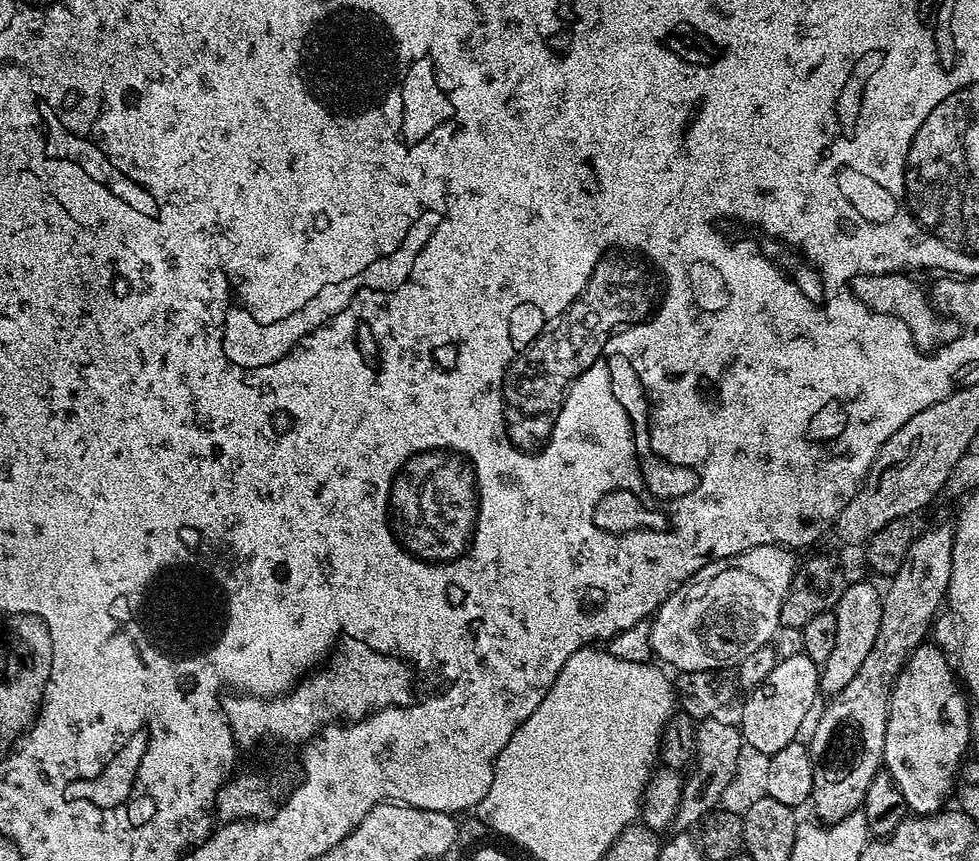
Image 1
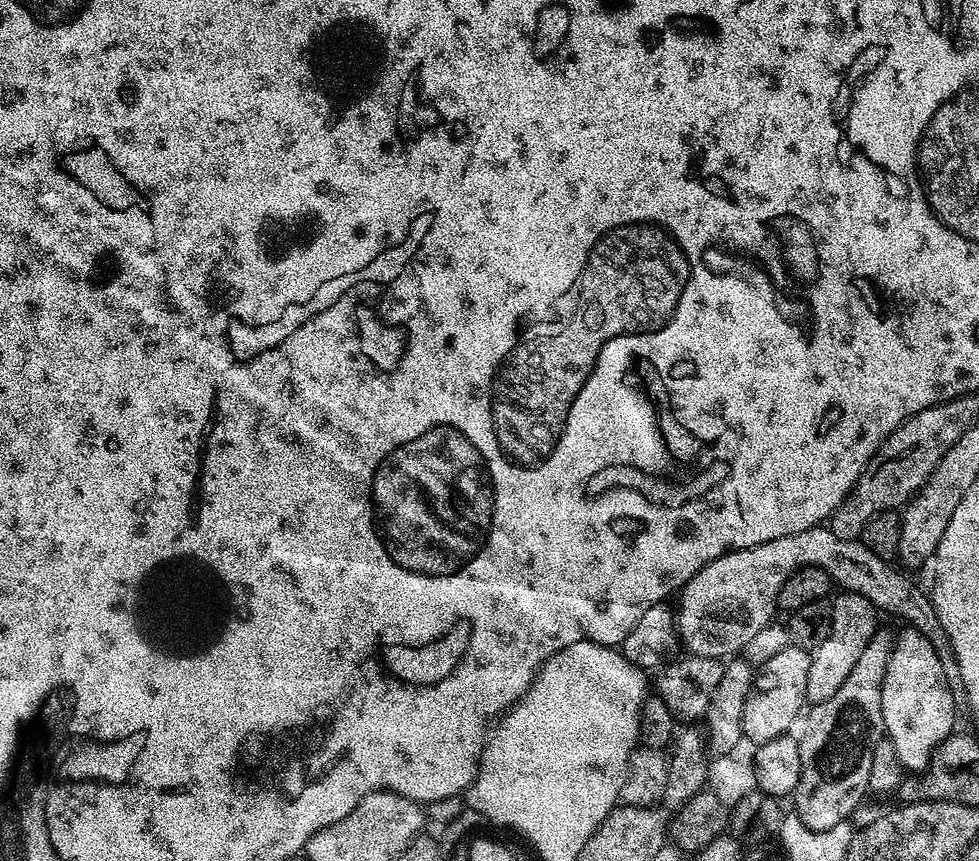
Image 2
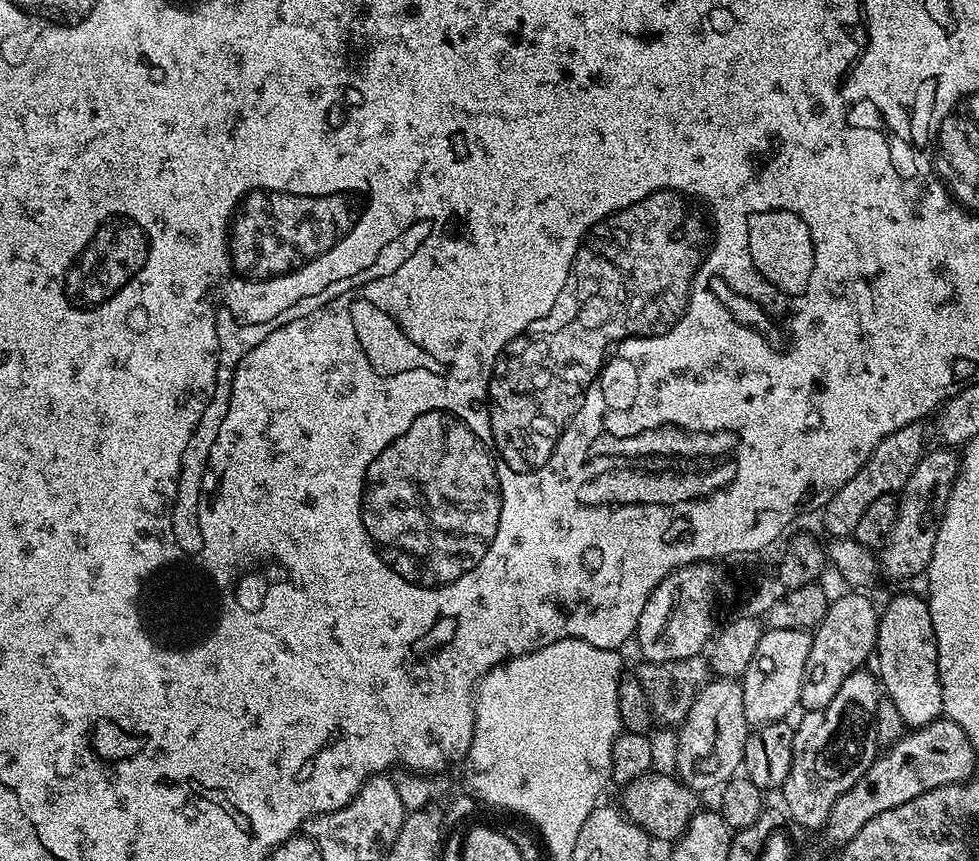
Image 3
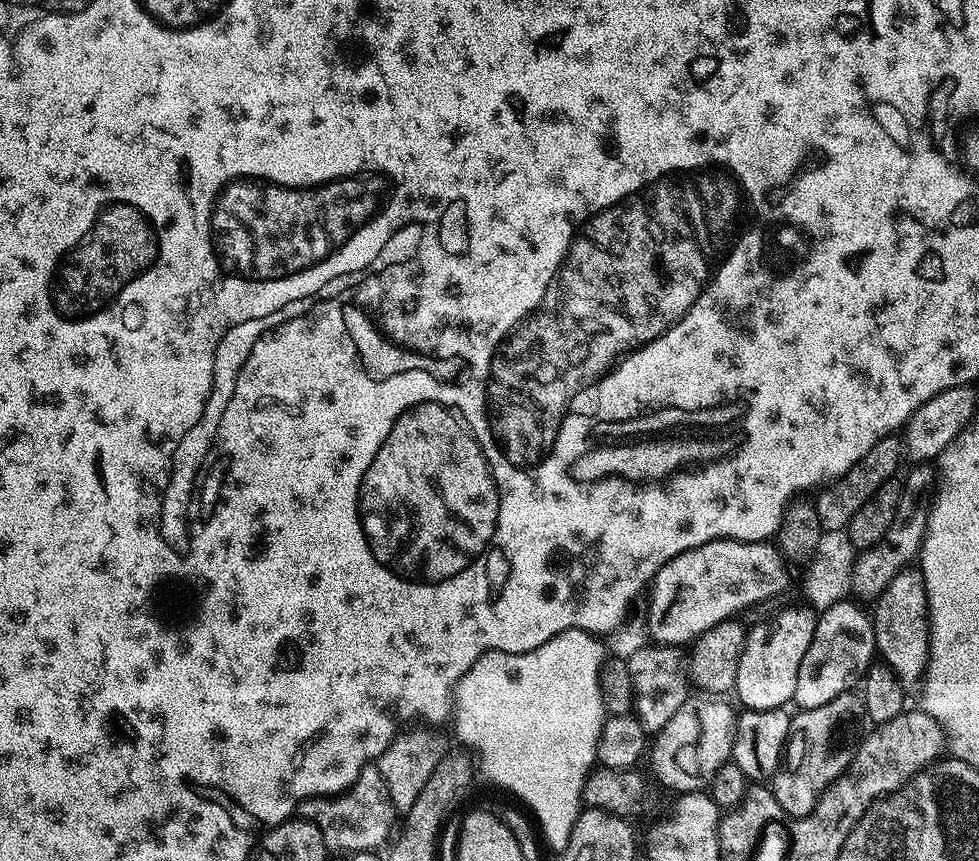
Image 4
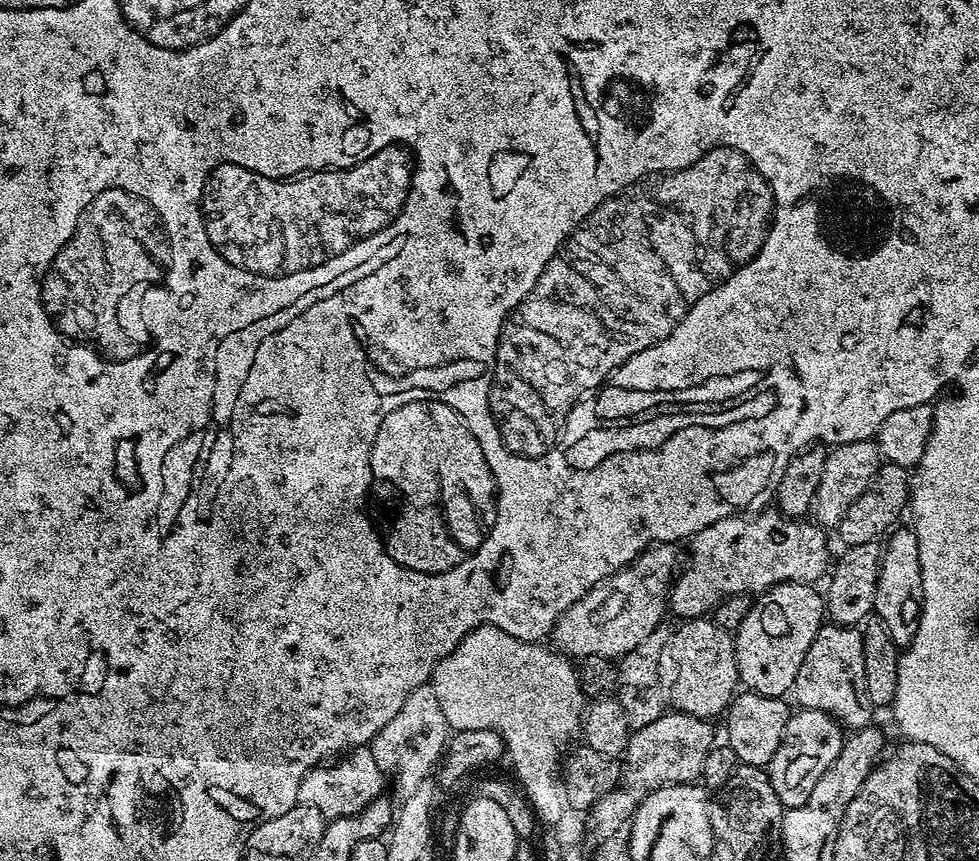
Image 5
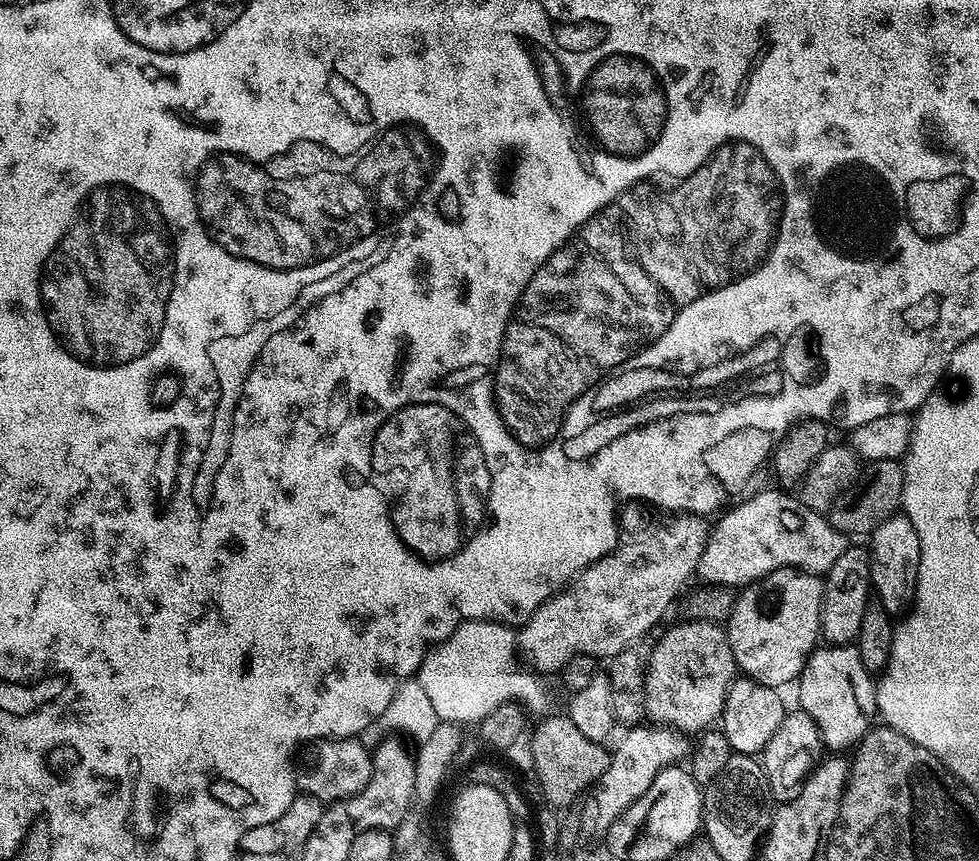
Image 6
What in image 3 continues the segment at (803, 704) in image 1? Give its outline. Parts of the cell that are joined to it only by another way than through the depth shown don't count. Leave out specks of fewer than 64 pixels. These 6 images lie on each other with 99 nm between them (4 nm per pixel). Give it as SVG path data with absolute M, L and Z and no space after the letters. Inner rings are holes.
M772 628L764 631L758 646L754 650L754 658L750 658L750 666L746 666L742 677L744 685L742 702L744 703L749 725L773 724L775 720L784 720L791 714L792 707L795 709L799 705L800 691L802 690L802 674L806 670L806 658L810 658L811 645L811 631Z

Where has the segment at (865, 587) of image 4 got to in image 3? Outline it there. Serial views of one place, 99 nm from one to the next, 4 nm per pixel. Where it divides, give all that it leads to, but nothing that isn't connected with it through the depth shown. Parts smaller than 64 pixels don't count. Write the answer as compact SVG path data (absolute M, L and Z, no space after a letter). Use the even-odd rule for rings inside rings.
M936 446L936 449L925 451L923 458L914 466L914 474L906 482L906 486L900 489L898 499L898 518L894 522L894 530L890 530L890 538L886 546L879 549L878 564L883 575L886 574L892 580L908 580L911 576L923 577L928 570L928 563L934 554L934 542L938 538L940 520L944 517L946 502L950 498L950 490L954 486L956 476L960 472L960 456L951 447Z

